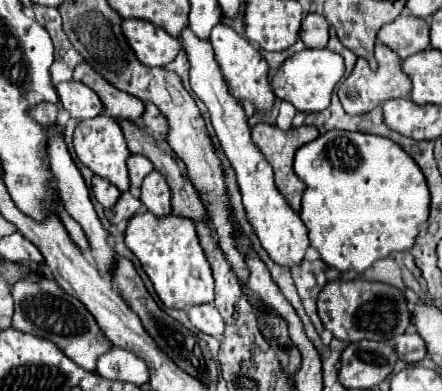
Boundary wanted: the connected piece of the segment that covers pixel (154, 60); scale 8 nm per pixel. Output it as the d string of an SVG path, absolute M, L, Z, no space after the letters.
M122 19L122 33L126 33L128 45L134 49L138 61L146 67L164 67L180 51L178 39L170 37L170 33L150 25L148 21Z

